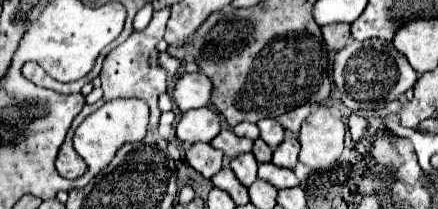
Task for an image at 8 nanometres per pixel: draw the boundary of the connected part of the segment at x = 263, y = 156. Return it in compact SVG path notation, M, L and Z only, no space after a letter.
M257 138L257 140L253 142L253 154L255 154L255 158L257 158L259 162L269 162L273 150L271 150L261 138Z

